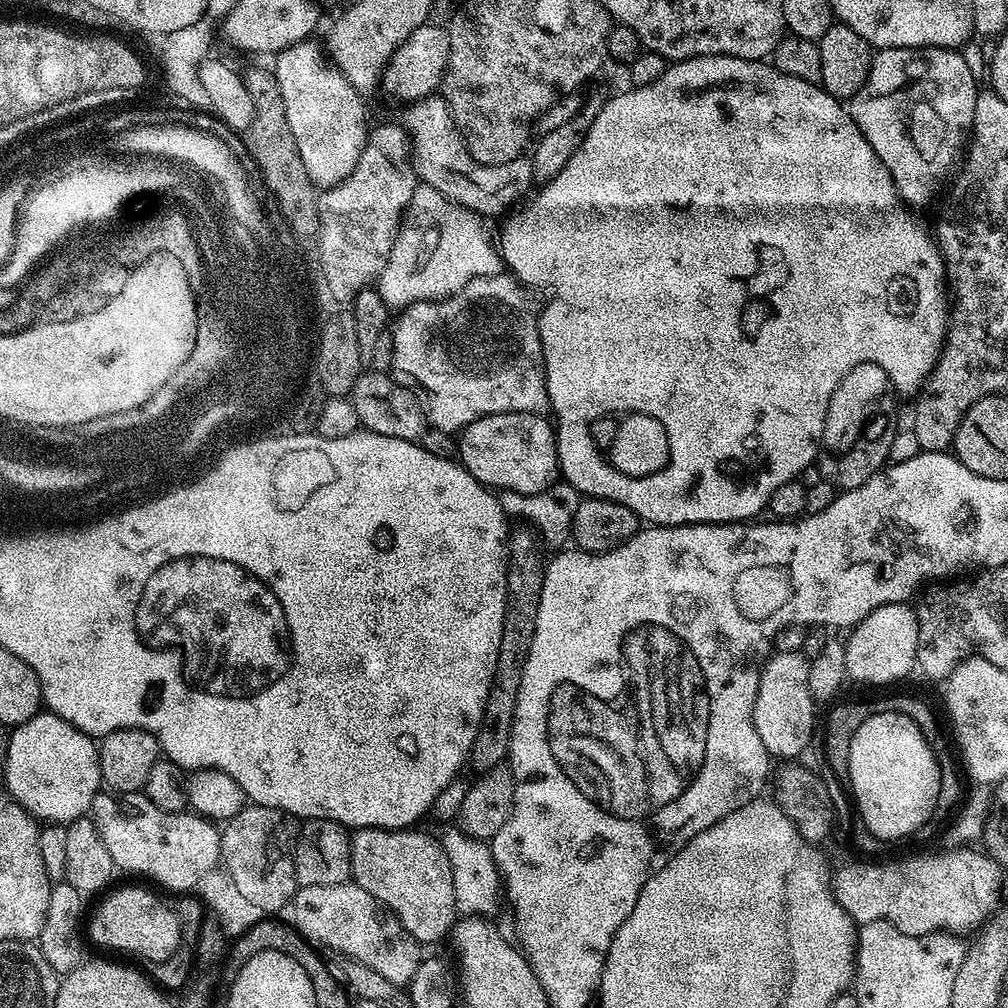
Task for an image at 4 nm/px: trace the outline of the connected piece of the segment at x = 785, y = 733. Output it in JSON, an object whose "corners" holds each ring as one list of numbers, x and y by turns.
{"corners":[[803,651,776,652,769,655,760,669,758,694,752,707,752,721,766,746,769,757,796,758,812,740,812,727,816,724,817,705,810,694,810,663]]}

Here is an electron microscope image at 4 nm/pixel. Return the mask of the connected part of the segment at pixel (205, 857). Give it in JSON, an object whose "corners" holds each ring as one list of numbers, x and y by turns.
{"corners":[[101,790,94,798,90,815,119,871,121,868,124,872,141,872,164,888,173,888,176,892,195,889,200,879,221,863,221,829,191,811,163,812,143,794,113,794]]}

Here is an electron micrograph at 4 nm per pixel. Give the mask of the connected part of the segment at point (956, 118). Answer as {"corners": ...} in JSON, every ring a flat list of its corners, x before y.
{"corners":[[882,48,873,55,866,82,858,89,855,96,851,97,850,111,858,130,862,130,866,142,870,142,870,146,874,146,874,154,878,154,878,158,882,158,886,170,890,170,892,181,896,183,896,190,900,194,900,199,913,209,930,203,932,196,938,195,940,191,941,195,949,187,950,181,961,167,966,155,966,149,970,143,977,95,978,81,970,74,969,67,963,62,959,51,950,48]]}

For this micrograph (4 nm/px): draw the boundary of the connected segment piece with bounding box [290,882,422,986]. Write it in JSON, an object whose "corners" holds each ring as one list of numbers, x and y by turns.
{"corners":[[357,884,297,887,290,905,291,912,291,923,313,945,325,944,325,949,341,952,359,964,370,966,370,970,382,974,382,978,389,982,411,985,422,959,421,945,383,904]]}

